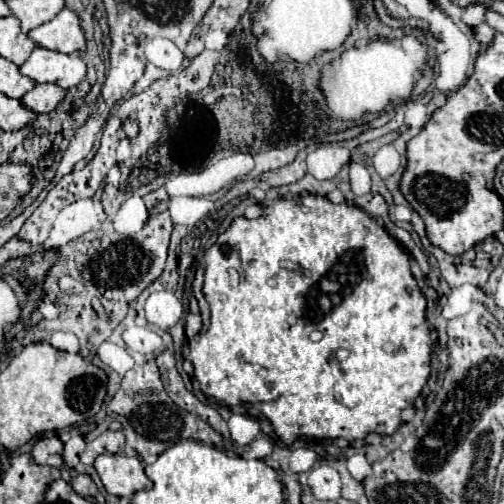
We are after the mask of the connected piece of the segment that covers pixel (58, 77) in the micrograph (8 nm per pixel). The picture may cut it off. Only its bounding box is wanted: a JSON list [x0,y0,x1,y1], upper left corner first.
[21,47,87,89]

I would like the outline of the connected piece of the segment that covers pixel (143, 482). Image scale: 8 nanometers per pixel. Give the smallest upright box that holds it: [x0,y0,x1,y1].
[95,455,151,497]

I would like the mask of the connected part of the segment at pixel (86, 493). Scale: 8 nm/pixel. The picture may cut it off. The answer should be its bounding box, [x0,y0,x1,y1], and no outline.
[70,473,97,497]

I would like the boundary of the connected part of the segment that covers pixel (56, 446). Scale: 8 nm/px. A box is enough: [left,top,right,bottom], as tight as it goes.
[31,435,63,467]

